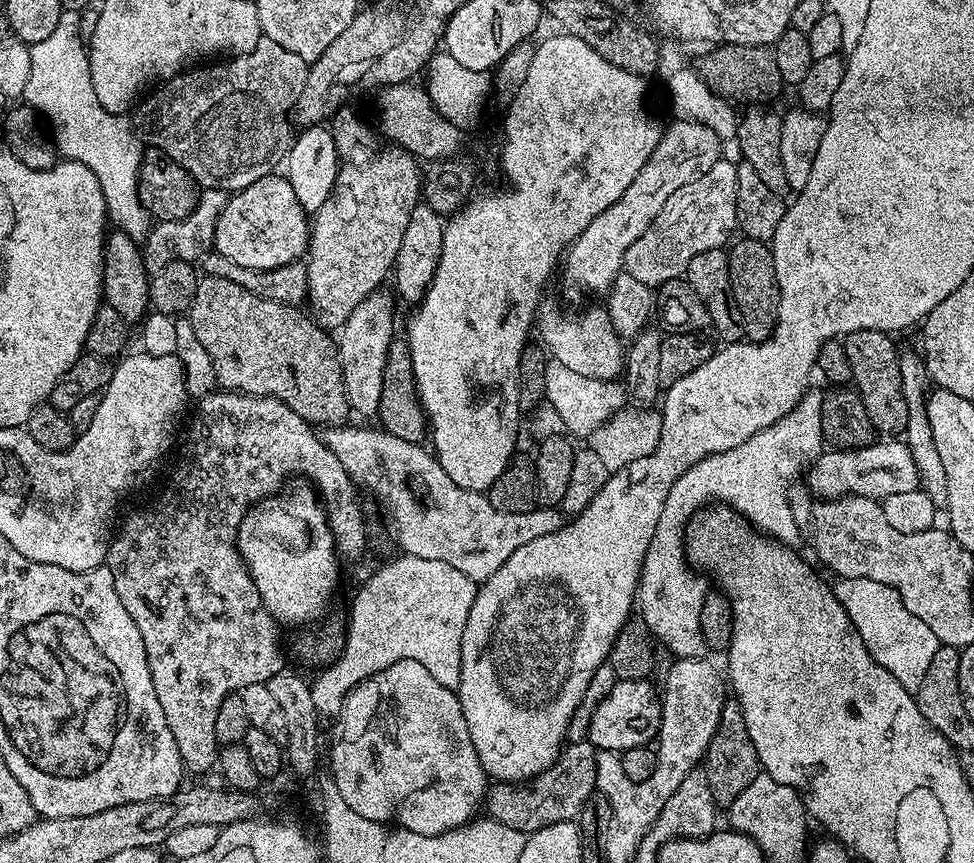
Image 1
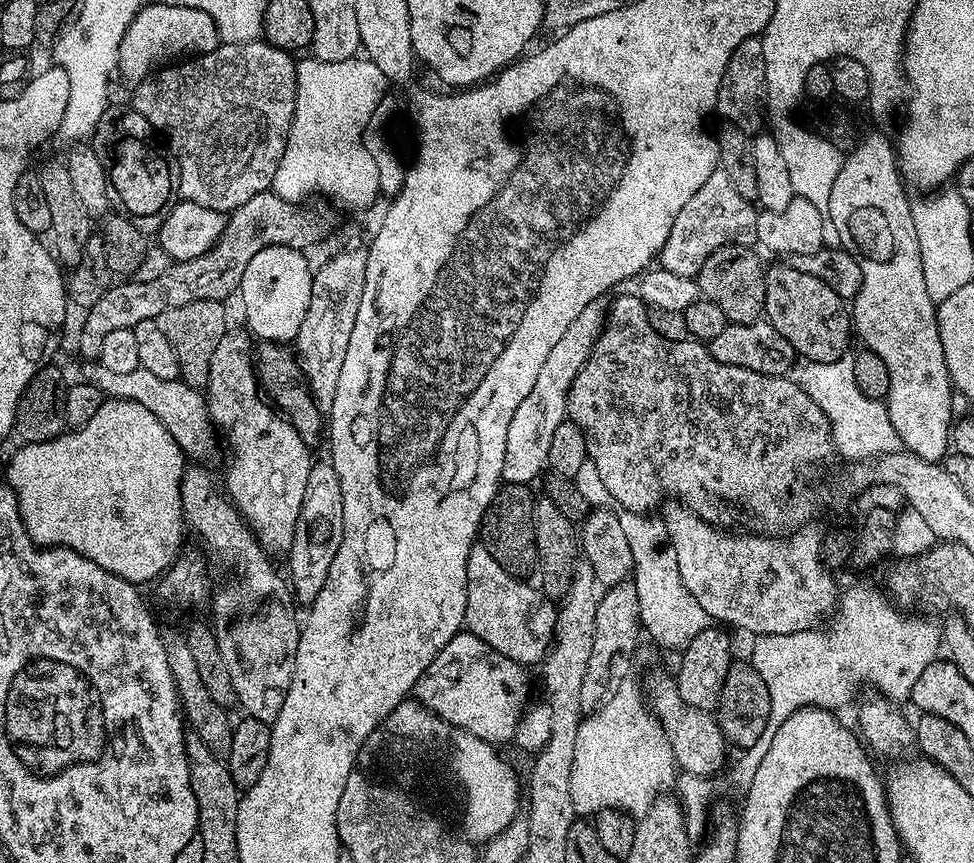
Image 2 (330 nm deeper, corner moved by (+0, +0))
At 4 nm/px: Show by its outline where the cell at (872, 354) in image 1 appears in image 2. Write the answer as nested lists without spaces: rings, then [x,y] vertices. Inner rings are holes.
[[[784,262],[773,268],[771,265],[764,273],[764,281],[766,323],[790,342],[797,357],[805,356],[805,361],[814,363],[830,363],[845,357],[849,351],[848,343],[854,340],[852,313],[849,305],[825,280]]]

